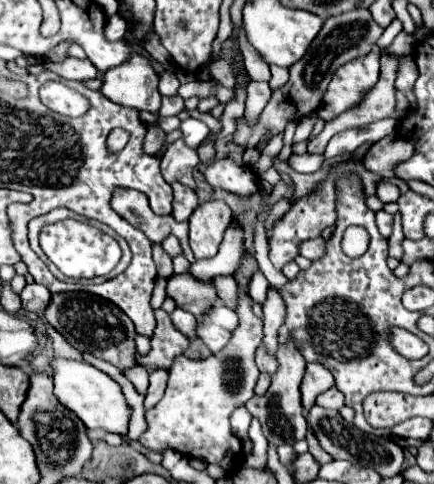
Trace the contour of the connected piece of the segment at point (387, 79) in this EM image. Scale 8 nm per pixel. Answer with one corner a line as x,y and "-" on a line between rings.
382,53
382,55
380,55
380,79
378,79
378,83
374,85
374,89
370,89
368,95
366,95
356,107
348,109
344,115
338,115
334,121
326,123
324,129
322,129
322,133
308,143
308,153
318,153
318,155
322,155
324,149
326,149
326,145
328,145
328,141
330,141
334,135
338,135
338,133
342,133
342,131
346,131
346,129
364,127
366,123
380,121
380,119
384,119
384,117
394,117
396,121
402,121
402,111
396,109
396,99
394,99
394,93
396,93
396,89
394,89
394,79
396,79
398,67
400,67
400,57
398,57
398,55
386,55
386,53

